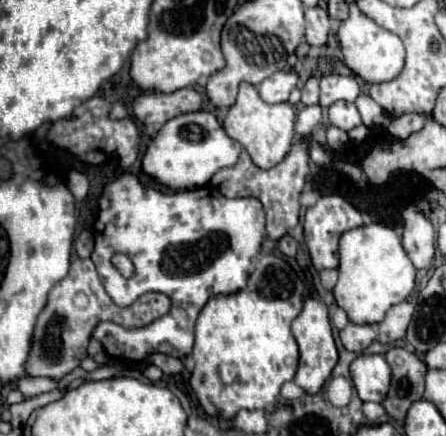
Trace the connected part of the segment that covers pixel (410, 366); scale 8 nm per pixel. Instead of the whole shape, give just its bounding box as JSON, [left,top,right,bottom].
[382,348,428,420]

